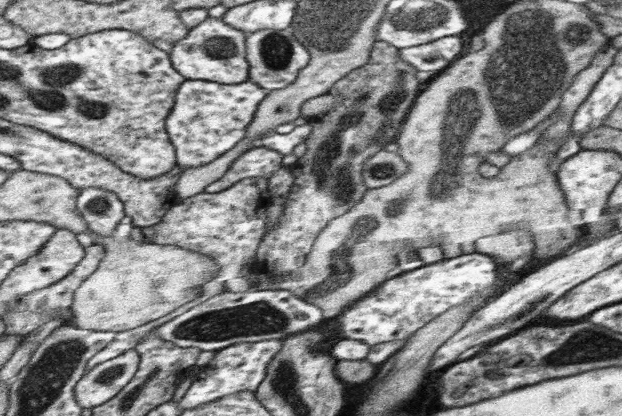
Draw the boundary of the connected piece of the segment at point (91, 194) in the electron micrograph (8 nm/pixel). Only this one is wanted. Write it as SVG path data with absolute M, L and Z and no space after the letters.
M103 187L83 189L78 199L89 225L99 235L113 235L123 221L123 200L117 193Z

